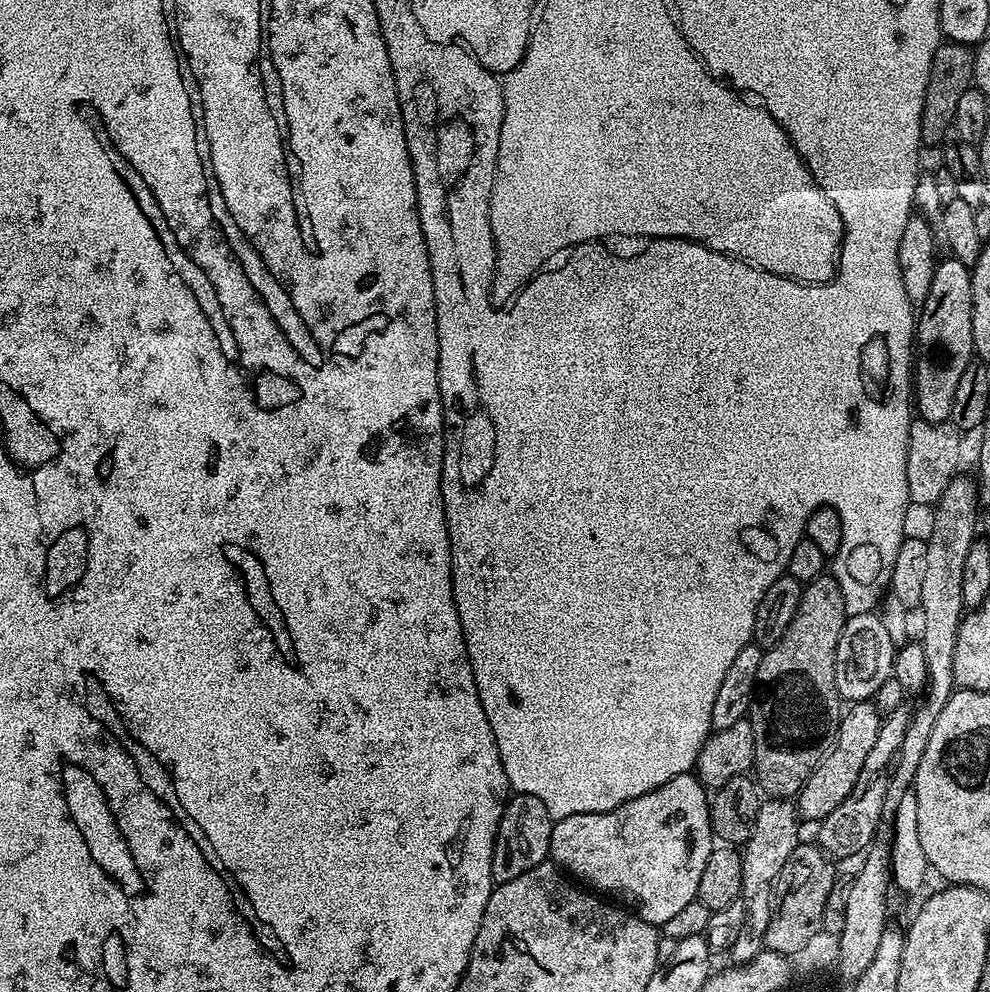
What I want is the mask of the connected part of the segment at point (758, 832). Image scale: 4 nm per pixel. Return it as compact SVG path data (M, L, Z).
M792 802L761 803L750 838L742 845L742 886L744 887L742 900L744 904L745 902L748 904L757 903L756 908L760 911L760 916L751 917L749 915L745 919L744 931L735 939L730 949L730 956L736 959L733 961L737 965L745 964L747 960L754 959L762 950L768 923L772 921L774 915L772 887L775 886L776 879L778 881L781 879L786 862L801 839L801 821L798 819L797 812L798 809Z

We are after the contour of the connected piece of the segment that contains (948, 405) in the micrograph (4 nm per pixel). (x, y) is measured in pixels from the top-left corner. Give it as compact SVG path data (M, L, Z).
M955 258L941 259L934 270L929 297L919 309L914 329L914 408L919 419L931 424L943 424L951 417L954 393L958 382L966 374L966 366L973 363L972 351L972 273L969 265Z

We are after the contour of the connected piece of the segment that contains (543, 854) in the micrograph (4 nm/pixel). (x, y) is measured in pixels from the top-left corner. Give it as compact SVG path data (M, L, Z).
M515 793L505 803L503 816L499 822L495 850L491 856L491 878L493 885L505 884L526 873L549 857L550 838L553 836L552 815L540 798L534 795Z

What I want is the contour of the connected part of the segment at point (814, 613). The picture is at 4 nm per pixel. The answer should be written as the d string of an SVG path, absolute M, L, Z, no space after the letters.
M823 574L814 578L803 585L798 610L794 610L794 618L790 626L786 626L786 634L778 638L774 647L765 651L762 666L758 666L756 694L750 709L754 730L752 762L754 779L765 797L795 797L806 782L806 778L814 774L818 762L822 762L822 758L832 749L832 744L836 741L836 731L842 715L842 697L836 690L836 651L838 638L847 619L844 595L835 576Z

